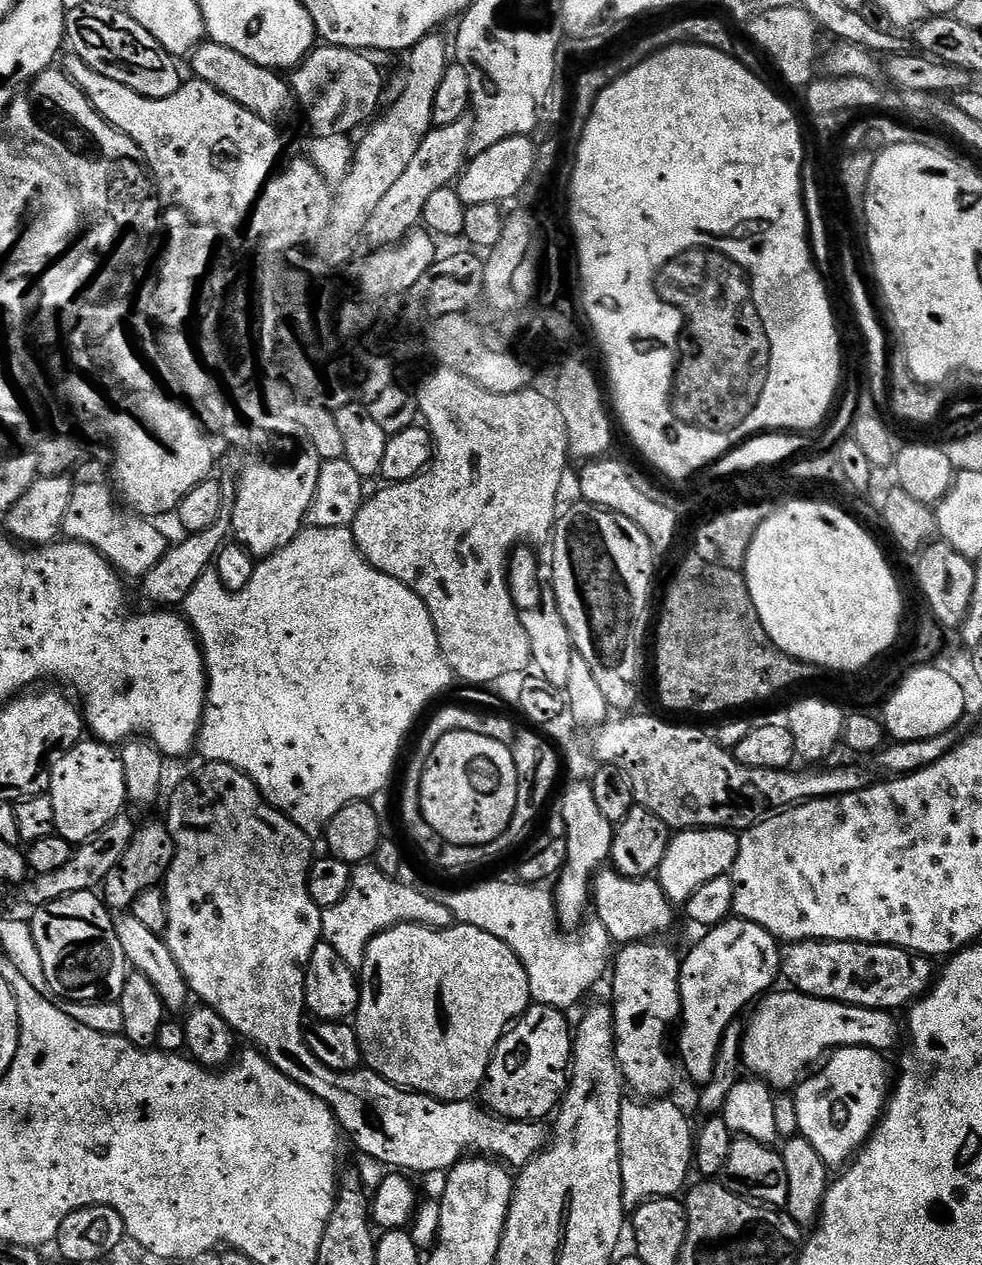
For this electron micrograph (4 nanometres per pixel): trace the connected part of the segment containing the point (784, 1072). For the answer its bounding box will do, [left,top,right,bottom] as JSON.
[740,990,902,1090]

